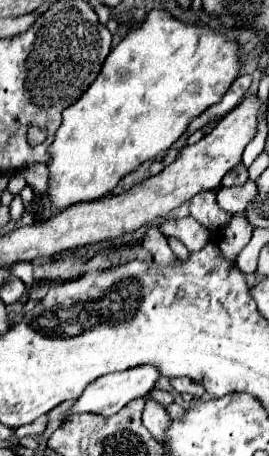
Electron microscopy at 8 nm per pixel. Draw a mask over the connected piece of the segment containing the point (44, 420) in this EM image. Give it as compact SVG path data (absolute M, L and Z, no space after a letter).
M48 414L40 416L40 418L38 418L36 422L32 422L32 424L20 426L20 428L16 430L16 436L18 436L18 438L38 438L38 436L44 434L46 426L48 426Z

